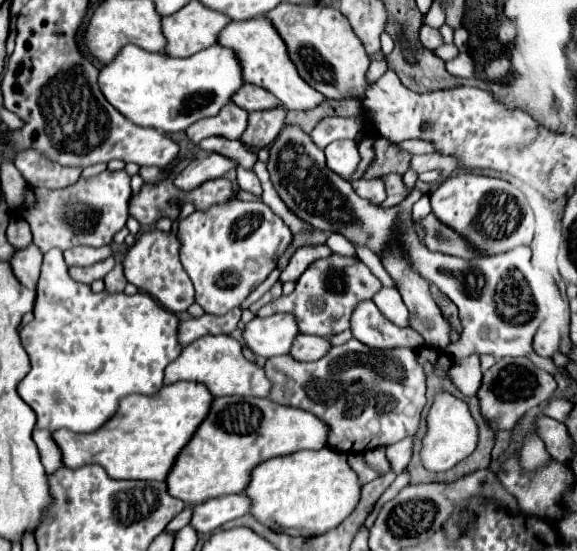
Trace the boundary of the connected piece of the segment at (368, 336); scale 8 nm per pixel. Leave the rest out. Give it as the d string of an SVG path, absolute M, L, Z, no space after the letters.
M364 301L356 307L352 315L352 335L362 343L376 347L376 349L390 349L390 347L420 347L424 339L414 329L400 329L394 323L388 323L374 301Z

